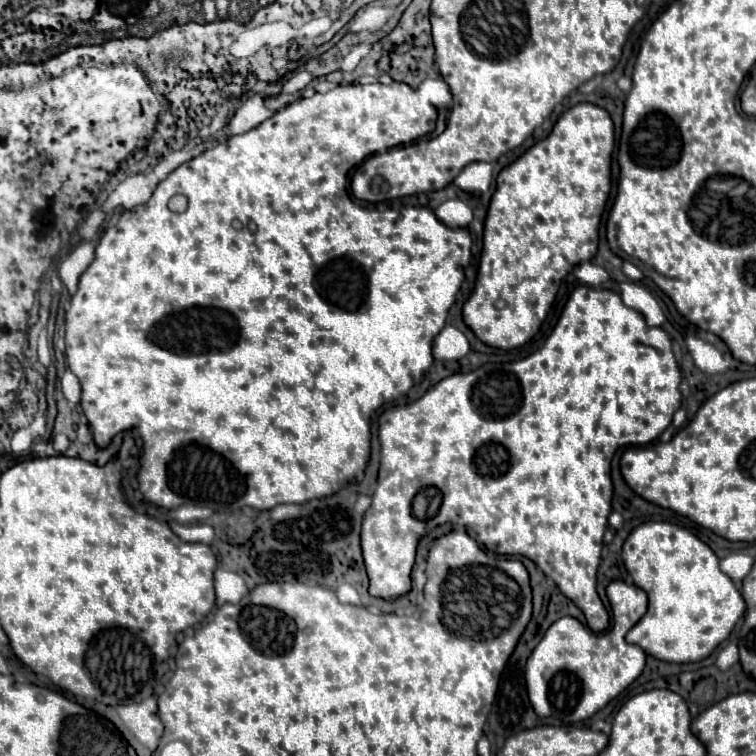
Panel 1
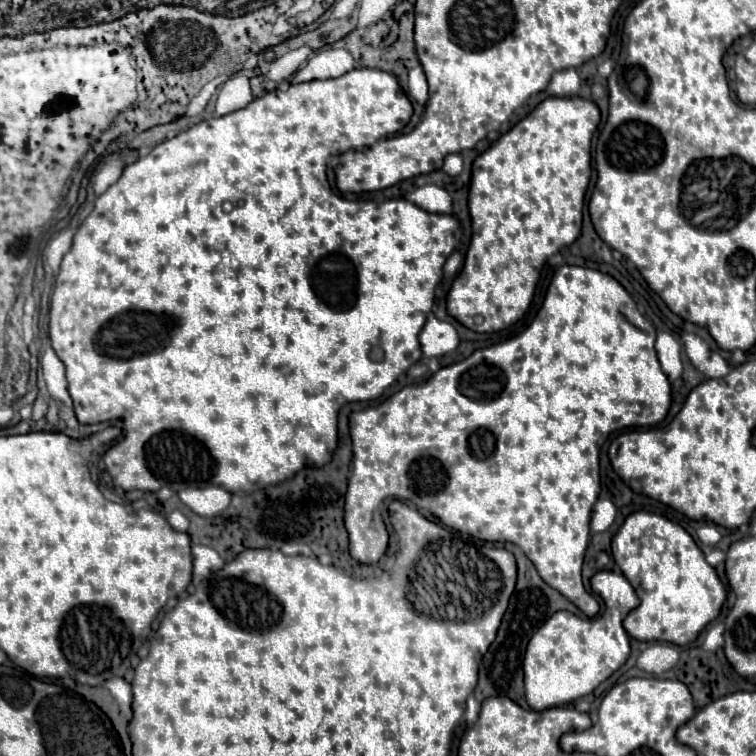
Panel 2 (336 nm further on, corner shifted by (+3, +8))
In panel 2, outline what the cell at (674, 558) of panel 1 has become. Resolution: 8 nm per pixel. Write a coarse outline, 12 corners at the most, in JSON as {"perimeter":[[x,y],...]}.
{"perimeter":[[628,515],[612,555],[640,597],[638,641],[688,645],[726,587],[688,531]]}

